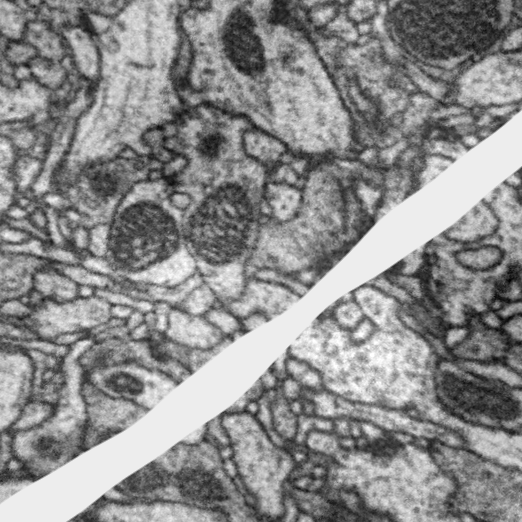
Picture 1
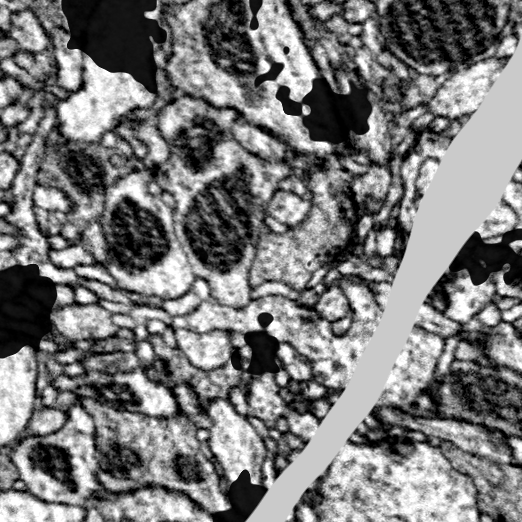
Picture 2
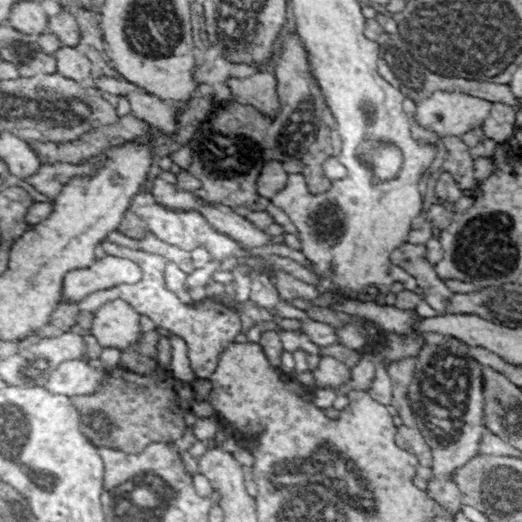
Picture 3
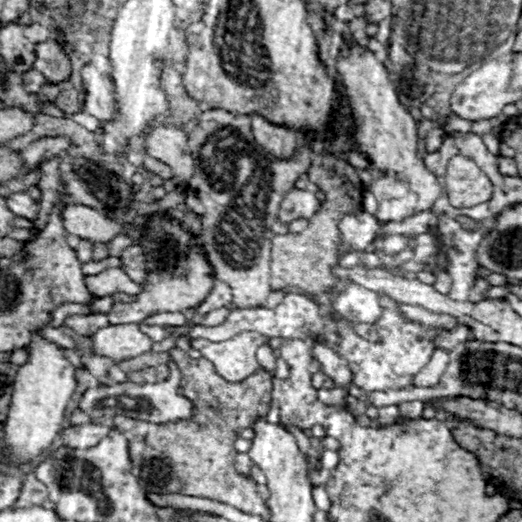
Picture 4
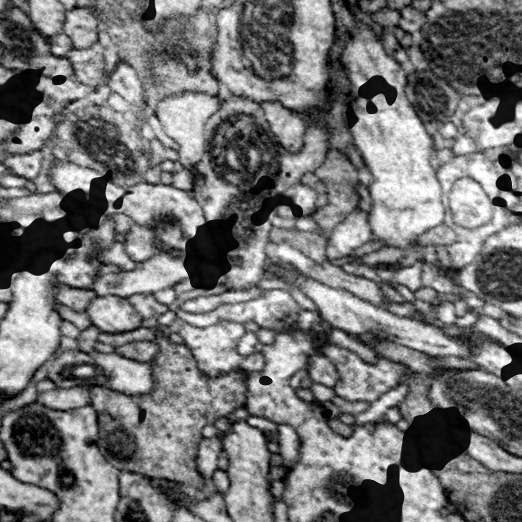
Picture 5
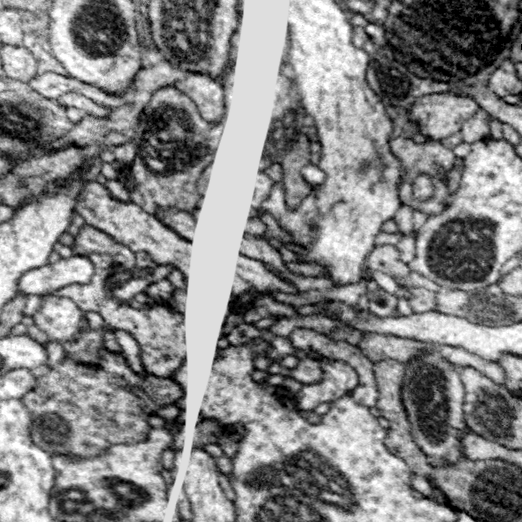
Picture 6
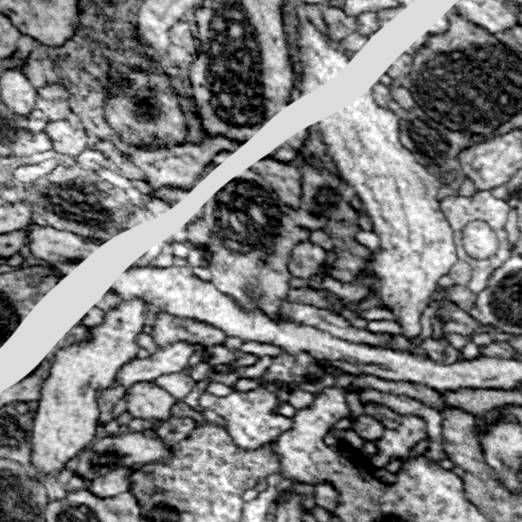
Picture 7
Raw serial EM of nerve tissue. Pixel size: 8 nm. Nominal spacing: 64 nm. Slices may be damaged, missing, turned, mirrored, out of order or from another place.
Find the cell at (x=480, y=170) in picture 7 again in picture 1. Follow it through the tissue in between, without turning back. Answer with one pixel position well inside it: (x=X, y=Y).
(x=505, y=79)

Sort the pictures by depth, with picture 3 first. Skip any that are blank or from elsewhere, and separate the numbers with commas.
3, 6, 7, 5, 4, 2, 1

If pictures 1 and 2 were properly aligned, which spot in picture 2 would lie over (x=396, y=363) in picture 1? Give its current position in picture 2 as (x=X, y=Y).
(x=405, y=363)

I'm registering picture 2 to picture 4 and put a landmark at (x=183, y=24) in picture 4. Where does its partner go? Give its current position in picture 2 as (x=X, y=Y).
(x=168, y=7)

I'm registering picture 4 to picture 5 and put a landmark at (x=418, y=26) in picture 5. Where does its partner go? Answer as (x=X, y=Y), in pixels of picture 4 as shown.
(x=390, y=13)

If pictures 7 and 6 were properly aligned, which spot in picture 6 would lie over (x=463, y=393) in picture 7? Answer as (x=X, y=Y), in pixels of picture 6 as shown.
(x=396, y=343)

